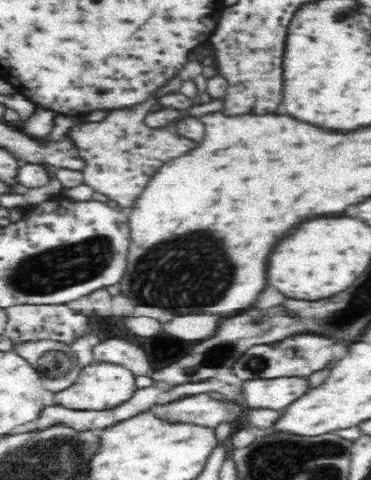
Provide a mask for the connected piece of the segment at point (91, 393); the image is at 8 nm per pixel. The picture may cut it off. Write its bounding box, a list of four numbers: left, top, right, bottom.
[54,363,138,411]

